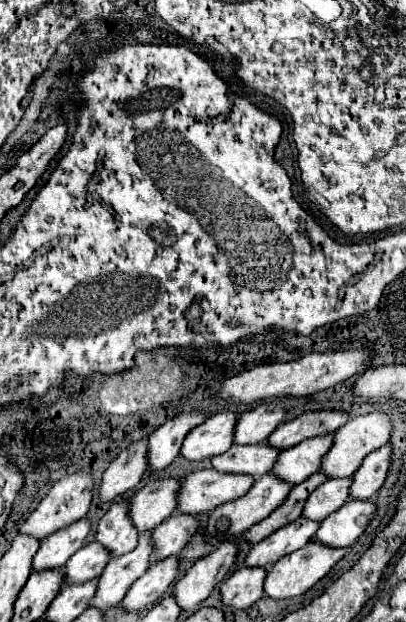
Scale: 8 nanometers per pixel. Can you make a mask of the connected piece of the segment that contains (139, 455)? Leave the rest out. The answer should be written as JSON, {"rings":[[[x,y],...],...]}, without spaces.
{"rings":[[[142,437],[140,441],[134,441],[130,447],[120,451],[118,457],[104,471],[102,485],[98,491],[100,499],[114,501],[124,493],[132,491],[148,473],[148,469],[148,437]]]}

